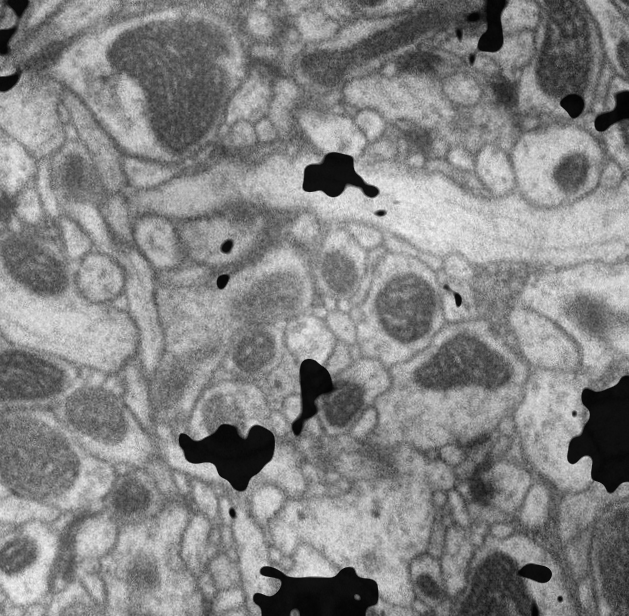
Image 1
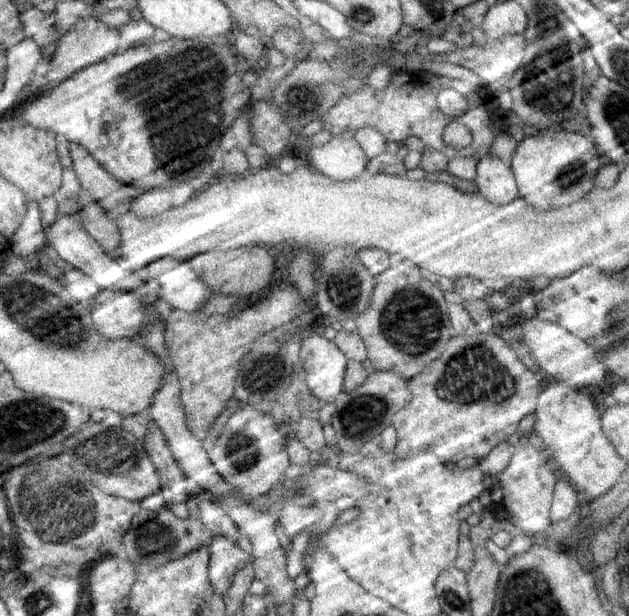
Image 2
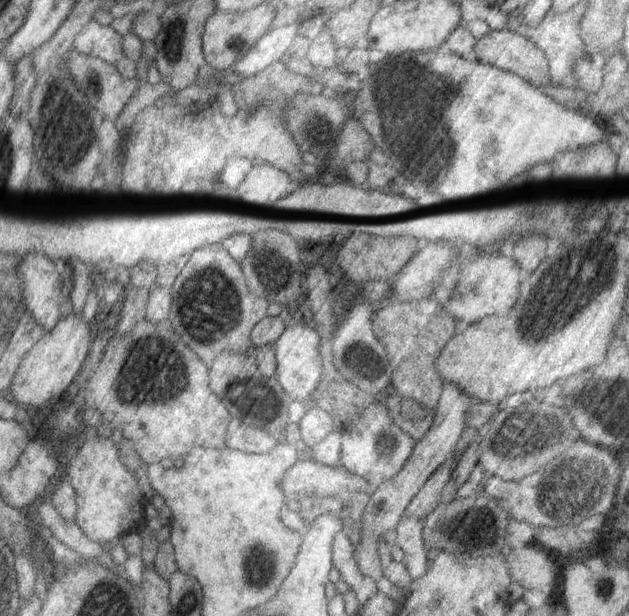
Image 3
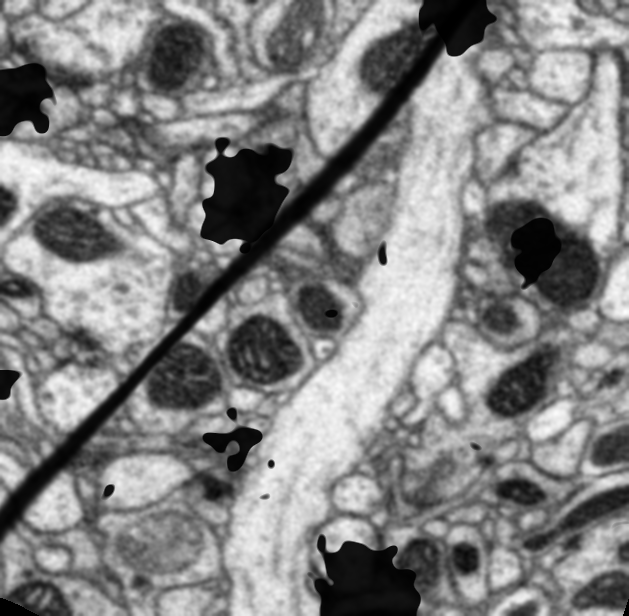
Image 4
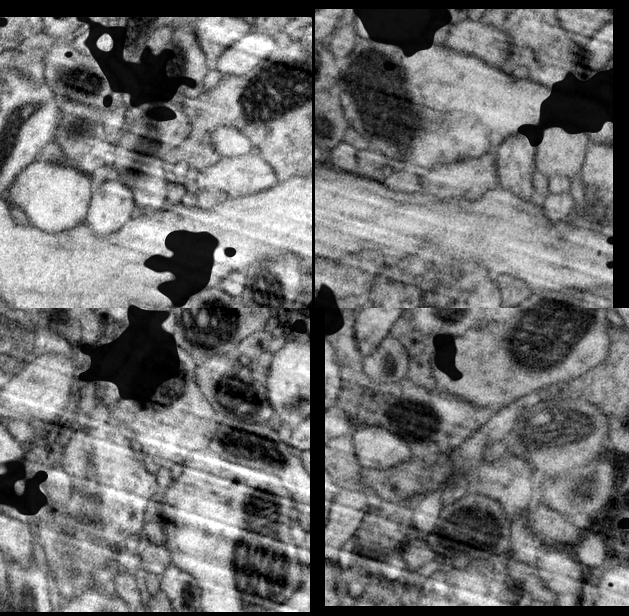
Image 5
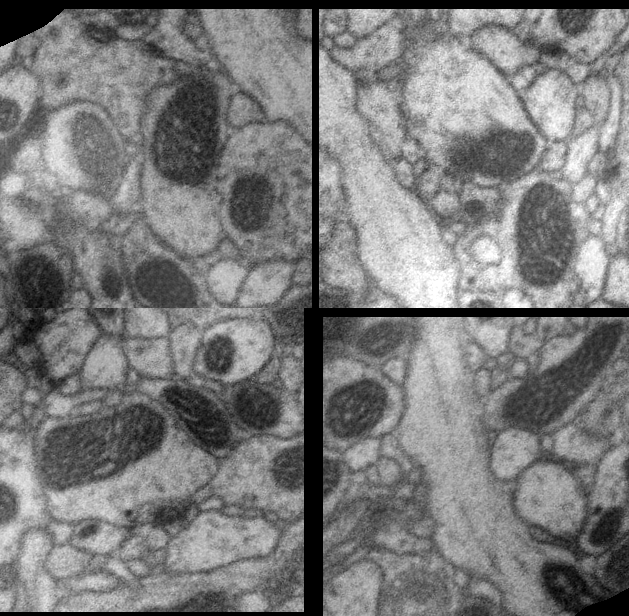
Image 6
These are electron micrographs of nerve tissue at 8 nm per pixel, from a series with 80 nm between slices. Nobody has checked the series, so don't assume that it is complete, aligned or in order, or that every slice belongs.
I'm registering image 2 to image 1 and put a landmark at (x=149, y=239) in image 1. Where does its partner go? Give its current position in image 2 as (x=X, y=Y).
(x=154, y=276)

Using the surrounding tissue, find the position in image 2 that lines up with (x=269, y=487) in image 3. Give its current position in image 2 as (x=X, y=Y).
(x=360, y=488)

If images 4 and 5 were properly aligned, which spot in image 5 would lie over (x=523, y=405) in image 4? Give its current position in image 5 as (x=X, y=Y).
(x=254, y=83)

